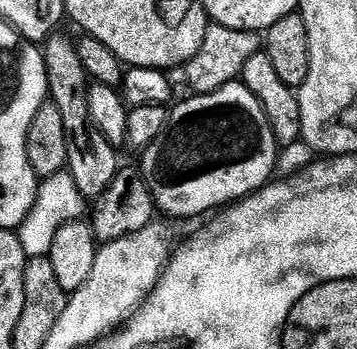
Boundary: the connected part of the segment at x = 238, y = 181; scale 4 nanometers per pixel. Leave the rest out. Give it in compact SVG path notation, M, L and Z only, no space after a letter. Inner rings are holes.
M240 81L228 82L221 90L210 94L193 94L186 102L179 102L172 107L169 123L161 135L139 154L139 173L148 184L160 213L162 210L173 218L197 218L200 214L208 215L240 202L242 198L248 198L269 185L274 177L273 169L277 166L279 147L259 100L251 96L246 86L242 86Z

